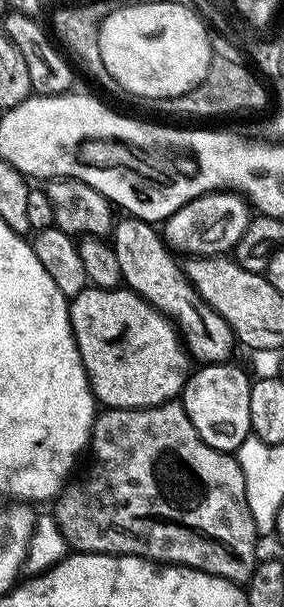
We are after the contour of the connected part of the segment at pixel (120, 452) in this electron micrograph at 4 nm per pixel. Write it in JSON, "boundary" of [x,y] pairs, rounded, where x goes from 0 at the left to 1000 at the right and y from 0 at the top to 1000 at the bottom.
{"boundary":[[[623,657],[581,661],[570,667],[535,667],[528,674],[373,672],[356,679],[345,679],[327,689],[320,715],[327,761],[317,763],[299,787],[289,792],[264,794],[268,791],[261,791],[254,796],[232,797],[194,825],[201,867],[218,881],[229,883],[232,900],[246,906],[289,911],[394,911],[430,918],[507,918],[542,928],[655,931],[662,937],[697,937],[803,957],[873,959],[877,951],[901,941],[912,929],[912,916],[905,918],[912,880],[898,868],[898,855],[884,855],[884,835],[870,829],[870,802],[856,796],[856,776],[842,769],[831,751],[732,733],[701,717],[701,710],[687,710],[658,677]]]}

